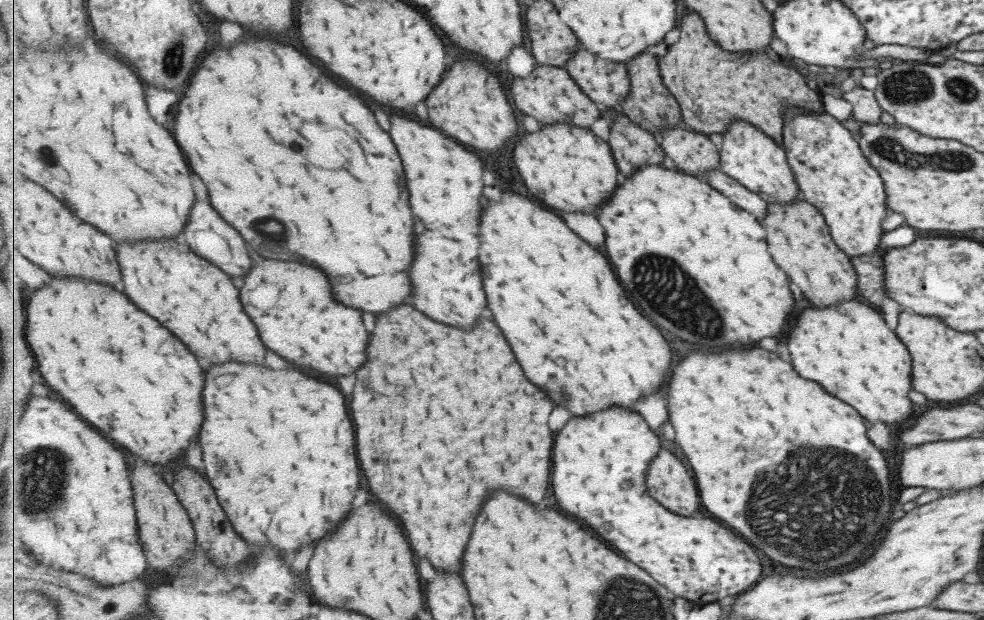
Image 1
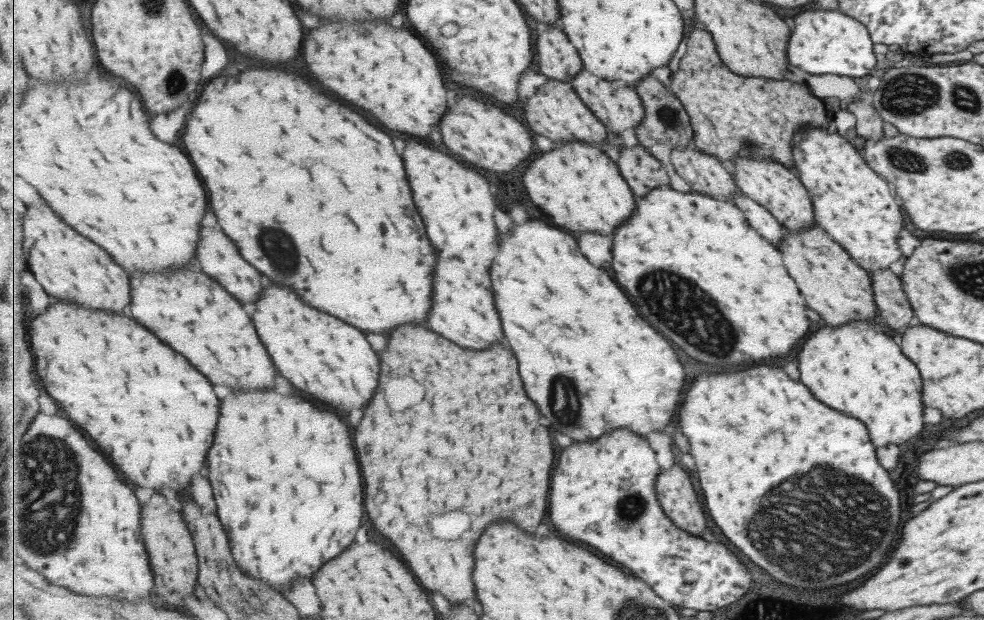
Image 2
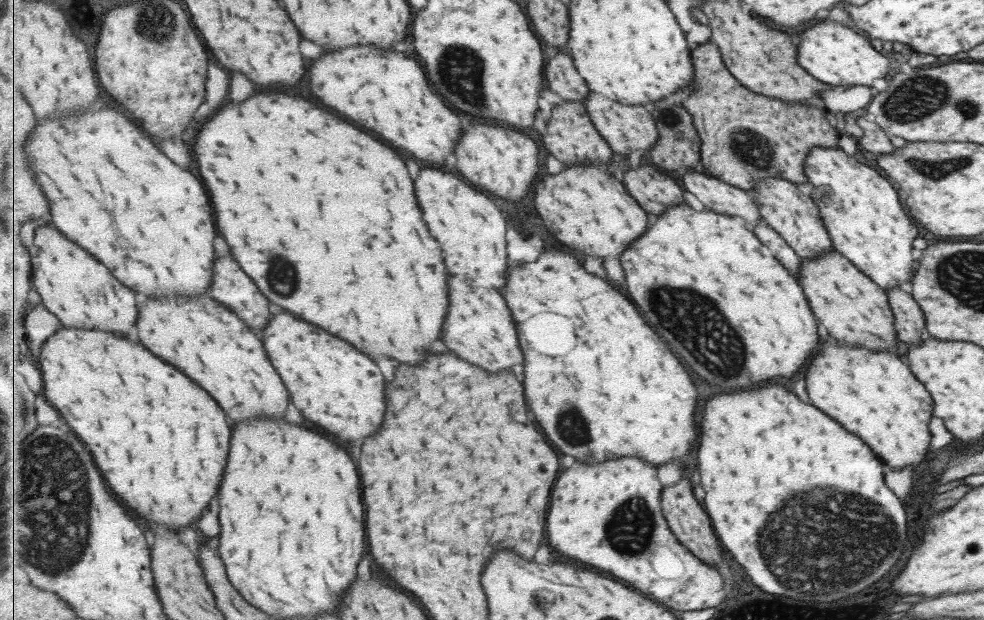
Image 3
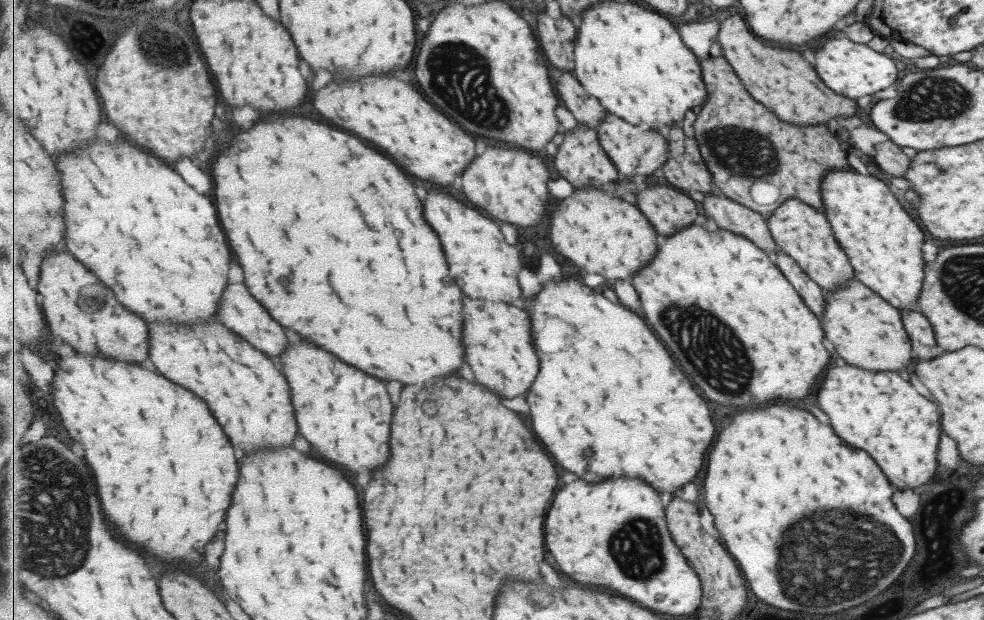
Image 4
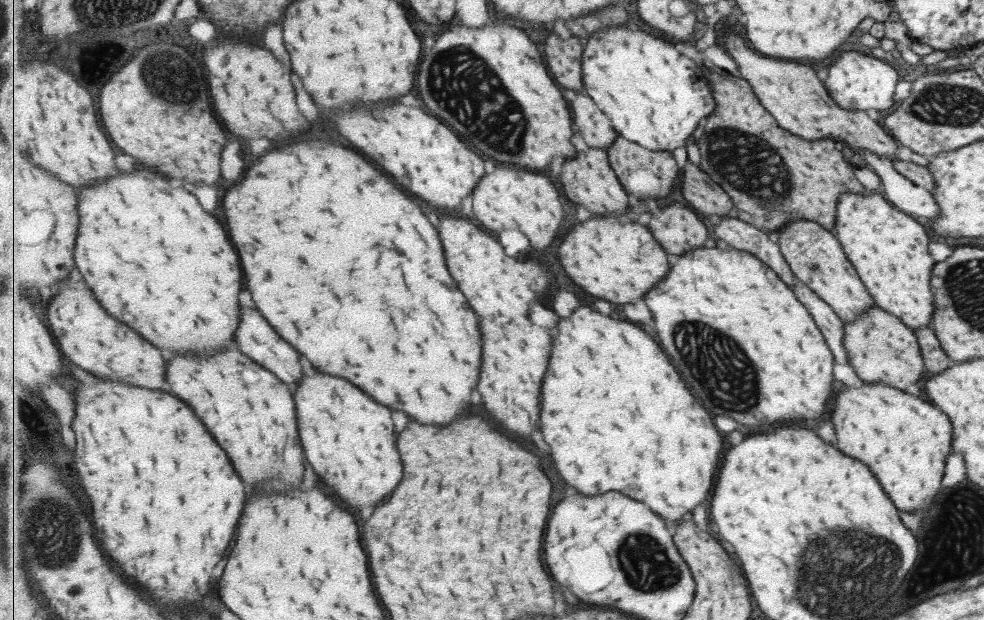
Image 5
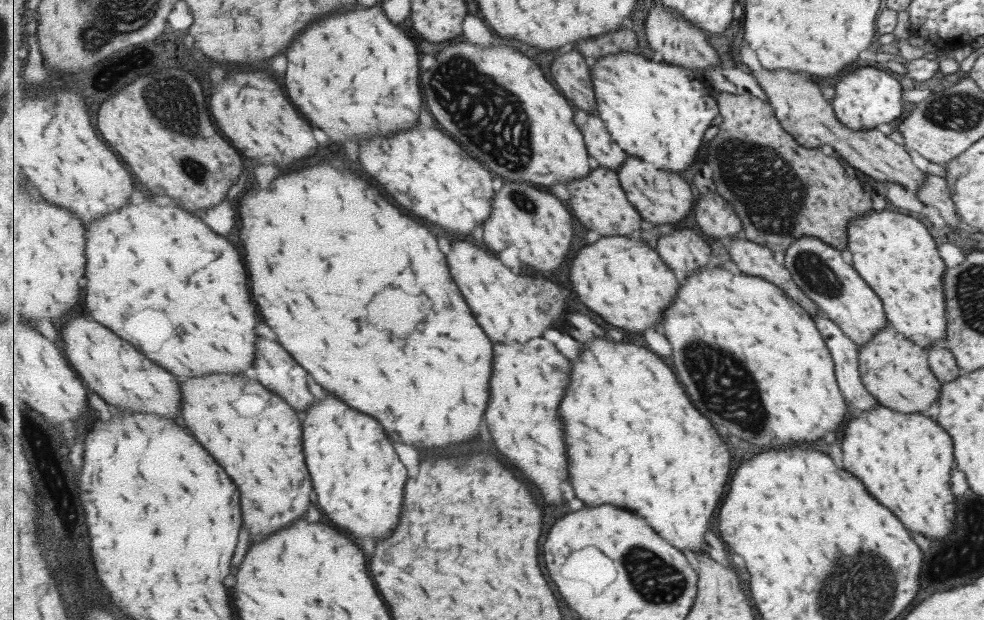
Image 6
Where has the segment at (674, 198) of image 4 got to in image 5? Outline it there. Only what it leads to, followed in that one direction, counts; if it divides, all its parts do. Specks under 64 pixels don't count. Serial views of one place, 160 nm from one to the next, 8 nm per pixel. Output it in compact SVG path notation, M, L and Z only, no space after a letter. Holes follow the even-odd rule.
M671 203L658 209L653 208L648 226L662 247L675 256L683 256L694 248L705 246L709 238L708 225L705 225L702 216L689 205L685 207L679 203Z

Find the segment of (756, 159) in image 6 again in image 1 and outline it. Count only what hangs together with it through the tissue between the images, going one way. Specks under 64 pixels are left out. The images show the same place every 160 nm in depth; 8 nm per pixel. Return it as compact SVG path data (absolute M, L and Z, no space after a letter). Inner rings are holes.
M687 13L682 19L680 30L679 40L669 46L666 54L659 58L659 62L662 79L680 102L684 122L690 128L698 129L699 132L705 132L718 140L728 131L732 122L747 121L751 122L751 125L755 125L757 129L766 132L771 140L775 140L777 144L781 145L787 108L796 106L811 110L813 113L824 112L819 96L807 88L801 74L797 74L795 70L789 70L777 62L771 62L771 58L763 51L761 53L725 52L715 40L711 40L700 14Z

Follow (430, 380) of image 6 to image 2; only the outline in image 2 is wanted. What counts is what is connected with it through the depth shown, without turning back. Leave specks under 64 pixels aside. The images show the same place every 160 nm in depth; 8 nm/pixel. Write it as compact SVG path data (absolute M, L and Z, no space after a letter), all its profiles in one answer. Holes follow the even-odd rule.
M251 68L243 72L239 78L219 78L213 80L203 98L199 100L193 118L187 124L185 146L211 192L211 206L219 216L221 228L227 228L227 236L231 236L239 248L243 248L243 256L259 268L259 272L267 274L273 284L291 284L291 288L299 288L299 296L307 300L313 308L323 308L323 312L331 312L331 316L339 316L347 320L347 324L355 324L355 328L363 328L363 332L387 332L391 334L402 324L425 324L433 304L433 270L437 266L437 254L427 238L427 230L423 218L419 216L413 192L407 180L405 164L399 152L395 150L393 138L383 130L371 126L363 116L353 112L351 108L331 100L329 96L315 90L309 80L293 74L289 70L279 68Z

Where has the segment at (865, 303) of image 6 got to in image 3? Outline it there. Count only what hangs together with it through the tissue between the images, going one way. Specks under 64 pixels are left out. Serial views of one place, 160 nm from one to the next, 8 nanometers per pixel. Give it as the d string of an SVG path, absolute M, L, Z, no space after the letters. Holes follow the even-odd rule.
M779 178L756 180L754 200L761 209L762 218L782 238L800 259L813 259L833 250L833 242L822 223L818 205L797 189L797 184Z

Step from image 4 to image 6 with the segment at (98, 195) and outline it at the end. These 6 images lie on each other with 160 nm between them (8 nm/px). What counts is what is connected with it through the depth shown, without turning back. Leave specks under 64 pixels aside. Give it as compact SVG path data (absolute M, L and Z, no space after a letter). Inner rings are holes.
M145 200L141 206L129 204L127 208L105 216L103 220L94 220L87 227L87 294L84 304L88 310L88 314L101 324L105 324L115 334L121 336L125 340L131 340L131 344L135 344L137 348L143 348L143 352L147 352L147 356L151 356L151 360L155 360L157 364L163 364L169 372L173 372L179 382L189 380L193 376L205 376L205 374L243 374L249 368L253 368L255 362L255 354L257 354L257 308L251 300L251 290L249 290L249 276L245 270L245 264L241 260L241 252L225 238L217 236L209 226L203 224L201 215L193 216L183 208L177 206L159 206L153 200Z

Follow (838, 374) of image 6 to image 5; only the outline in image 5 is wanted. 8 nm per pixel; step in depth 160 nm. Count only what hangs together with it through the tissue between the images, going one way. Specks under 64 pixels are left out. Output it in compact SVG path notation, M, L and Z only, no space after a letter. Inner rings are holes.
M796 282L791 289L797 295L797 299L809 310L814 323L826 337L826 344L834 353L837 364L845 364L848 360L843 343L843 322L834 313L834 310L821 300L817 294L809 290L803 283Z

